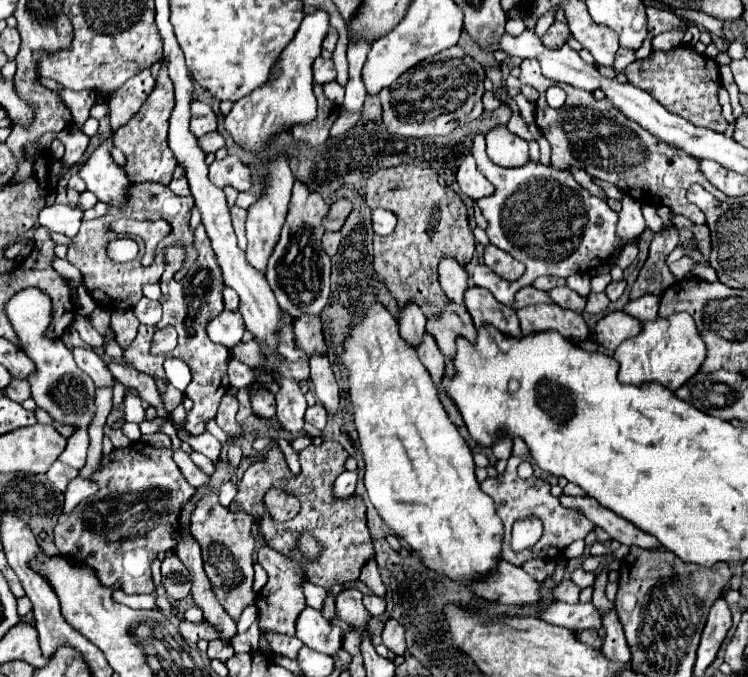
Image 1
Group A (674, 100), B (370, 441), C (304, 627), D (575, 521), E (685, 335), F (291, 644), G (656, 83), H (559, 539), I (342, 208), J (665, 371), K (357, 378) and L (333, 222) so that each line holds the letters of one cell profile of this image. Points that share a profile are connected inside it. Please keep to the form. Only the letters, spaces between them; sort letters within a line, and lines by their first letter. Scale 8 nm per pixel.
A G
B K
C
D H
E J
F
I L

